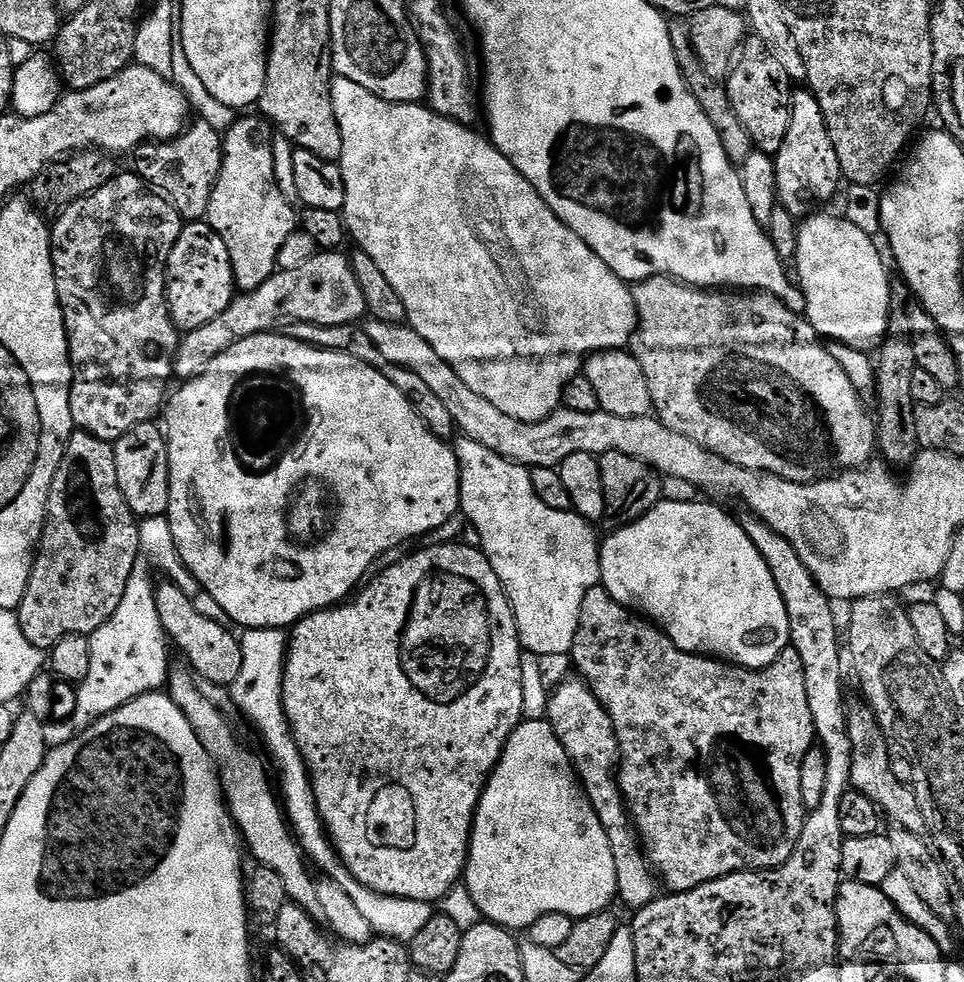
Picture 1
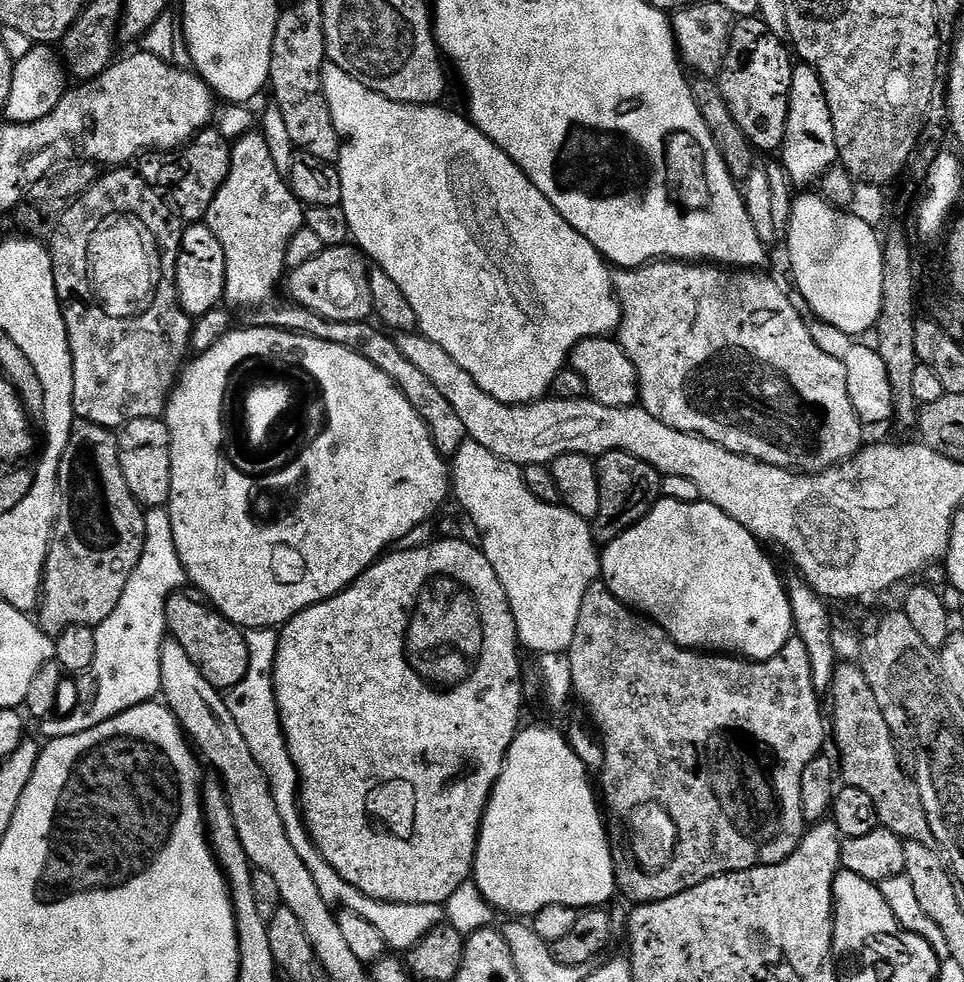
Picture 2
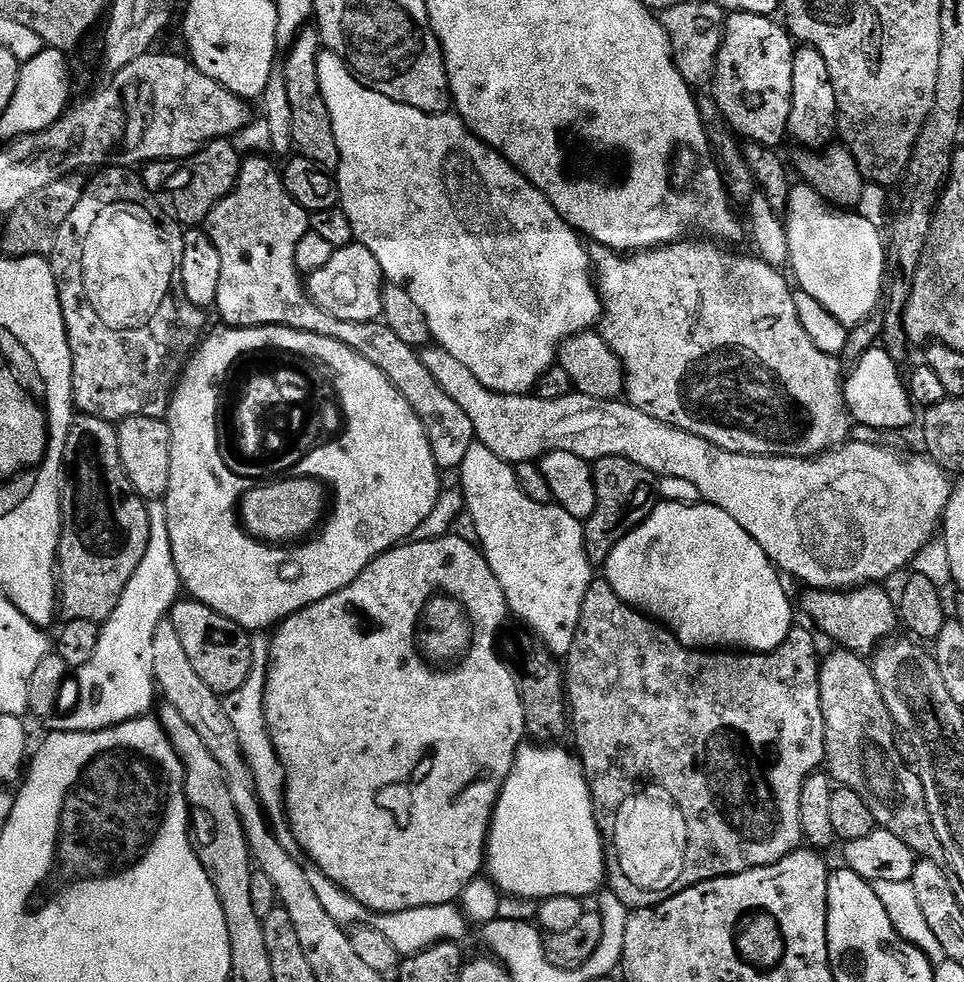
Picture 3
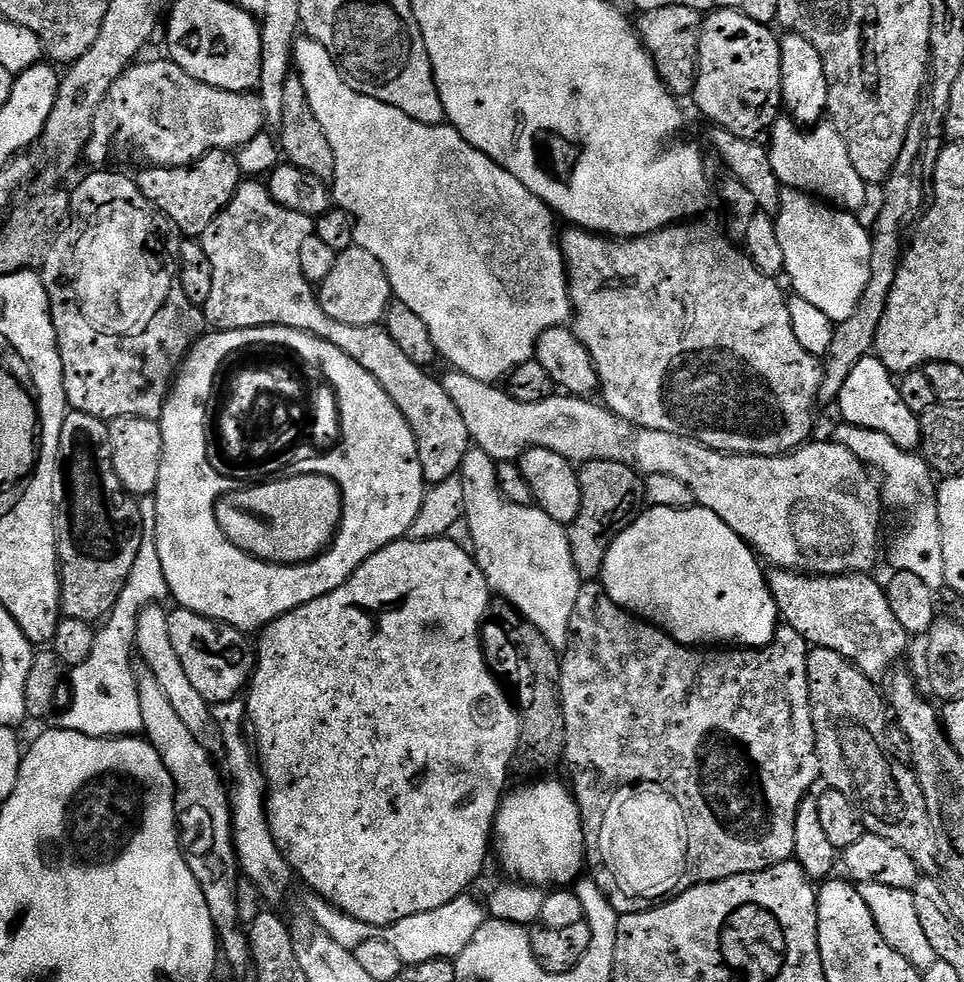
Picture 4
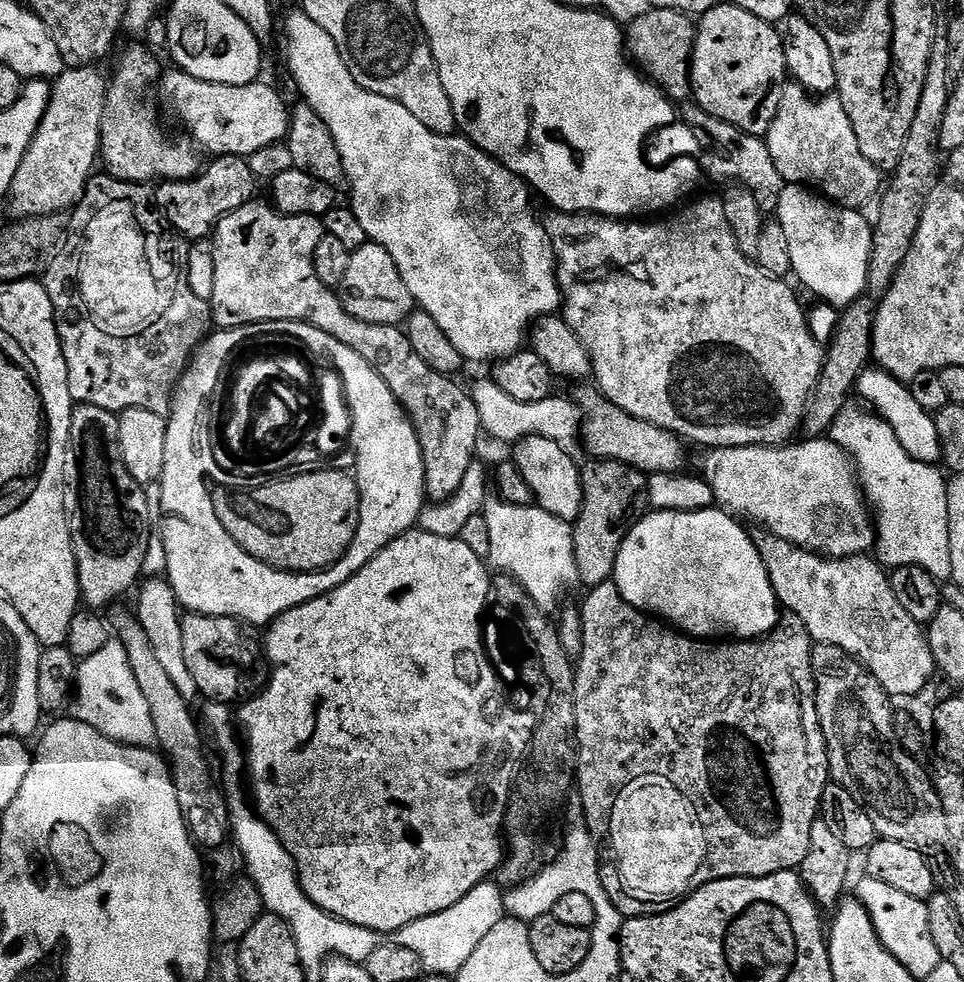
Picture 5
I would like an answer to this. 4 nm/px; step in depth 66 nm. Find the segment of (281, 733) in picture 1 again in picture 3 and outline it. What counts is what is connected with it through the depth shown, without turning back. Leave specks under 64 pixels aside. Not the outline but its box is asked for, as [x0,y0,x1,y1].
[223,634,470,958]

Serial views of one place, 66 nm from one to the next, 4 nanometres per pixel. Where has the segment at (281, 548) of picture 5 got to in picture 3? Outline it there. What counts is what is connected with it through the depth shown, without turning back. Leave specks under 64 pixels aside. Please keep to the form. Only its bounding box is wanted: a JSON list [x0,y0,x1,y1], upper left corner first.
[238,476,327,544]

